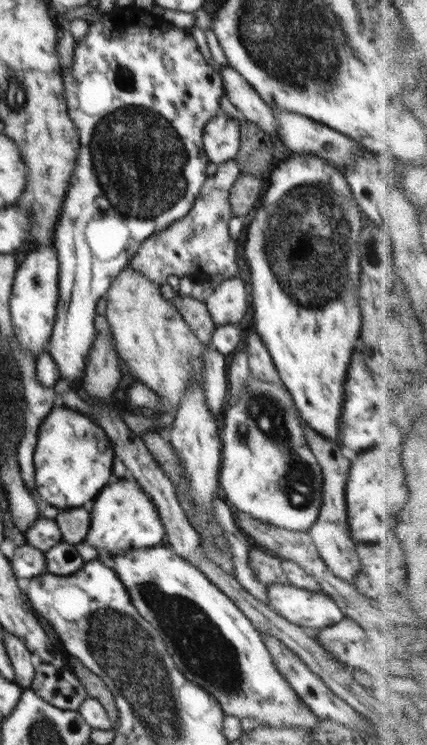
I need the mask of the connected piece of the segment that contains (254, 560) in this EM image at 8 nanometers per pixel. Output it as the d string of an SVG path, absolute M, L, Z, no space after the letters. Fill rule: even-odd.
M251 545L249 550L249 565L260 582L265 585L289 584L289 580L281 567L282 559L270 552Z

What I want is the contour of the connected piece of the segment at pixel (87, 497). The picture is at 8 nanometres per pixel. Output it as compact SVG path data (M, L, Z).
M66 406L53 407L40 425L33 454L37 494L59 510L84 506L110 482L115 457L110 439L96 421Z

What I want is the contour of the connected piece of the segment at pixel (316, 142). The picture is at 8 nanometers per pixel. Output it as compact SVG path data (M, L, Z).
M278 107L273 108L273 113L278 125L277 134L281 141L293 153L315 154L316 156L327 160L330 164L336 165L340 170L344 170L348 165L351 165L353 158L364 149L362 145L348 135L342 134L325 124L316 122L301 114Z

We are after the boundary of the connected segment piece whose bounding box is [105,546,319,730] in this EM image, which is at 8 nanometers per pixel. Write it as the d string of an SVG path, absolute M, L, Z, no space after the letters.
M168 546L133 548L121 554L105 555L105 558L126 586L140 616L160 633L159 637L164 641L176 668L186 680L196 683L213 696L225 715L237 716L239 719L255 718L260 724L272 728L314 729L319 718L279 673L260 632L199 568L178 556Z

